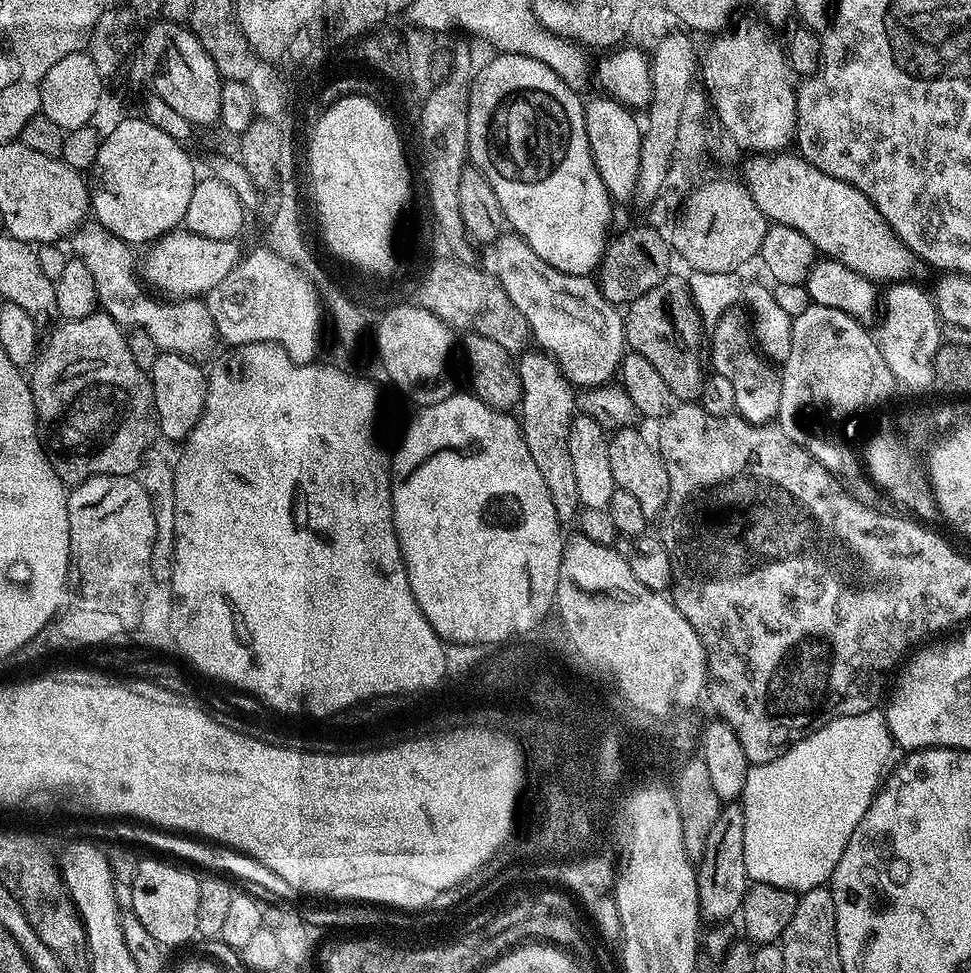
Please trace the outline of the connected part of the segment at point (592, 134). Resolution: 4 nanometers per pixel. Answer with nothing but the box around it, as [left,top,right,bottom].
[584,94,641,201]

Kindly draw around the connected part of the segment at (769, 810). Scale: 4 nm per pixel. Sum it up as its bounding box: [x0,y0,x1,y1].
[742,710,894,894]

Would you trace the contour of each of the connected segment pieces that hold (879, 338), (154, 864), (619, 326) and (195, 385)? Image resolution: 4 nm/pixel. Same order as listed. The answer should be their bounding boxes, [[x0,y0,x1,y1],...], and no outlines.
[[875,280,942,394],[130,858,200,949],[494,234,626,390],[150,352,208,442]]

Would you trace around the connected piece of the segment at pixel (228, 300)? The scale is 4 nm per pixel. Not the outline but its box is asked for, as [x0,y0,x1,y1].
[206,252,322,364]

